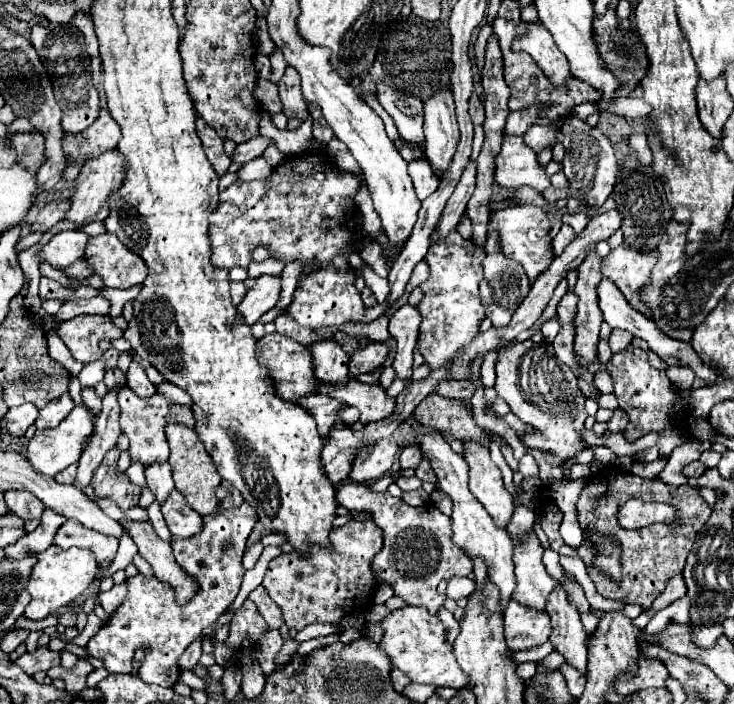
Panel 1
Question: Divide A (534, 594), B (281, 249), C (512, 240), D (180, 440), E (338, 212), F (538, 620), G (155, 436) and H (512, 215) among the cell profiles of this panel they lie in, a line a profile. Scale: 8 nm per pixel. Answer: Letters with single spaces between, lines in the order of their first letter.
A
B E
C H
D
F
G

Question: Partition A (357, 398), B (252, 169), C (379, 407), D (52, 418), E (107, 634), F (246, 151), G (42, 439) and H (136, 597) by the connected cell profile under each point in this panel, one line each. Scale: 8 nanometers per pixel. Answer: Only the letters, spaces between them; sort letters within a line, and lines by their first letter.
A C
B
D
E H
F
G

